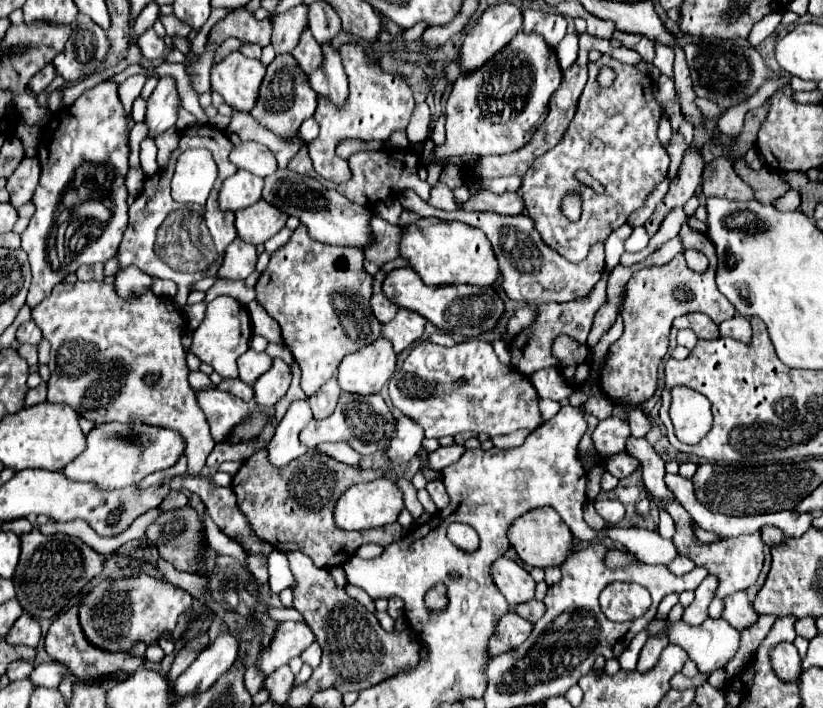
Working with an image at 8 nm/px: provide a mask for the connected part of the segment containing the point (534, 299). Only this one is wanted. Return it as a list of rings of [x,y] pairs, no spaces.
[[[407,190],[399,196],[399,202],[405,210],[411,210],[419,216],[439,216],[445,220],[461,220],[469,226],[475,226],[485,232],[487,240],[493,246],[495,258],[499,262],[501,270],[501,286],[505,294],[515,300],[515,302],[525,302],[531,306],[537,304],[547,304],[547,302],[571,302],[577,298],[585,298],[589,290],[597,284],[597,280],[603,274],[603,246],[595,244],[589,252],[589,256],[573,264],[565,258],[561,258],[553,248],[547,248],[539,236],[539,232],[533,226],[533,220],[525,214],[517,216],[501,216],[501,214],[491,214],[491,212],[467,212],[467,210],[457,210],[457,212],[443,212],[437,208],[431,208],[427,202],[423,202],[413,190]]]

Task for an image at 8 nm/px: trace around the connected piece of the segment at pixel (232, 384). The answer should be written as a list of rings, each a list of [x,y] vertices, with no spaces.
[[[235,378],[235,380],[223,380],[223,384],[221,384],[219,388],[231,392],[233,396],[241,398],[243,402],[251,402],[253,396],[255,396],[255,394],[253,394],[253,388],[251,388],[249,384],[245,384],[245,382],[241,382],[239,378]]]

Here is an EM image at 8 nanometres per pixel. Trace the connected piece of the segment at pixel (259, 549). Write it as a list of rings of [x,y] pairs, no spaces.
[[[175,476],[169,486],[171,490],[191,490],[199,494],[199,498],[203,500],[209,516],[219,526],[219,530],[231,536],[233,540],[237,540],[247,554],[267,558],[269,552],[273,550],[267,542],[261,542],[261,538],[253,534],[253,530],[249,530],[249,522],[245,522],[245,516],[241,514],[231,488],[213,486],[203,476],[199,478]]]

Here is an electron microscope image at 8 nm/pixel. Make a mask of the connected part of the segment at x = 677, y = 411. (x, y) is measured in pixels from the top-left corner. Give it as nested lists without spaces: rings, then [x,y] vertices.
[[[675,386],[671,390],[671,420],[675,435],[686,444],[697,444],[711,428],[711,404],[703,394]]]

